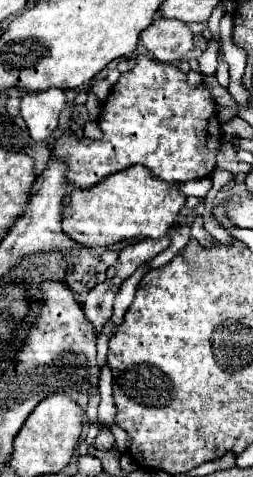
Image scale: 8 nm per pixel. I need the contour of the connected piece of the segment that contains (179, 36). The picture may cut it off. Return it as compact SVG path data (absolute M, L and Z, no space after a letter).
M156 18L142 34L140 42L152 52L158 62L170 64L182 60L192 48L192 30L180 20Z

